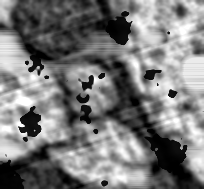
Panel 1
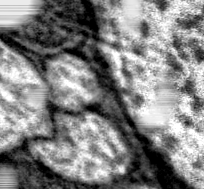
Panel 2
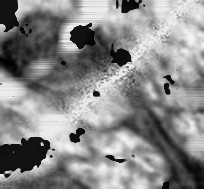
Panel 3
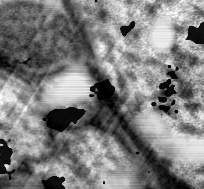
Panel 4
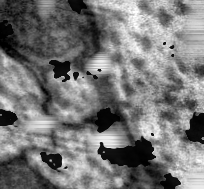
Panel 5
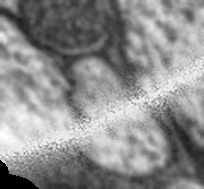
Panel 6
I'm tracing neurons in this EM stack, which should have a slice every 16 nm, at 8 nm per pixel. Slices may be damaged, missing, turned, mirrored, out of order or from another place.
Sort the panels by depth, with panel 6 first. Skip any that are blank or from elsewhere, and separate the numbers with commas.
6, 3, 5, 2, 1, 4

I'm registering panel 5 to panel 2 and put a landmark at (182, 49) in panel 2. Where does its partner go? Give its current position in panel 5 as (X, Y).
(184, 64)

